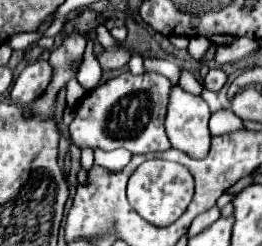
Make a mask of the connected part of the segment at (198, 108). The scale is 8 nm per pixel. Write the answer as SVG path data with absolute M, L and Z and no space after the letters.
M179 85L171 87L165 131L175 149L193 159L203 159L211 145L211 133L207 127L209 117L211 111L201 97L183 91Z

